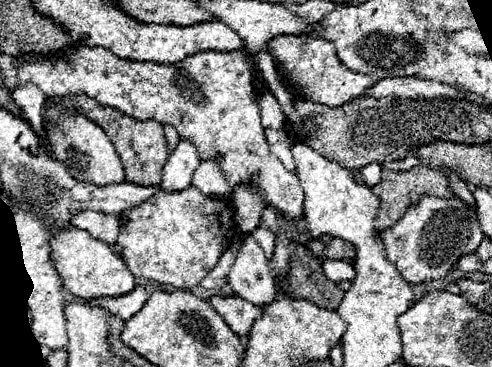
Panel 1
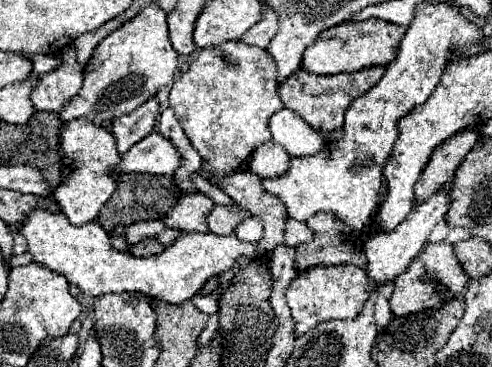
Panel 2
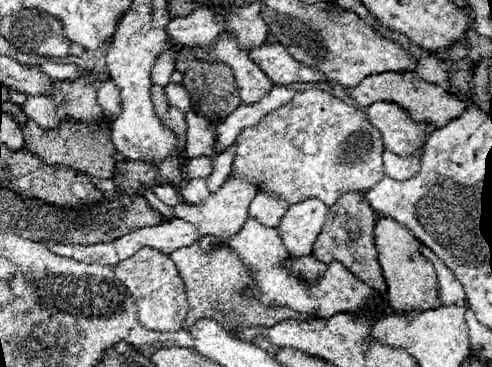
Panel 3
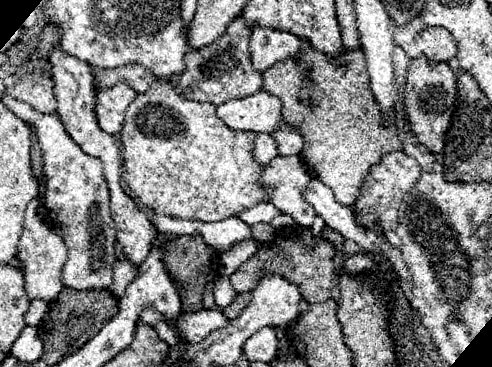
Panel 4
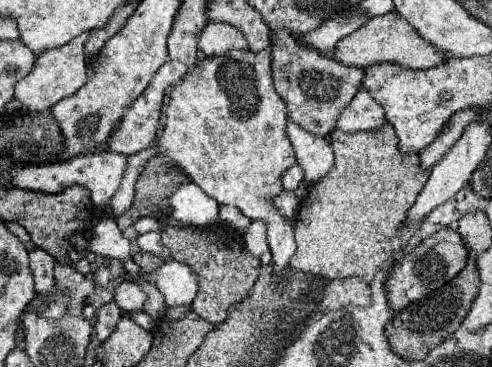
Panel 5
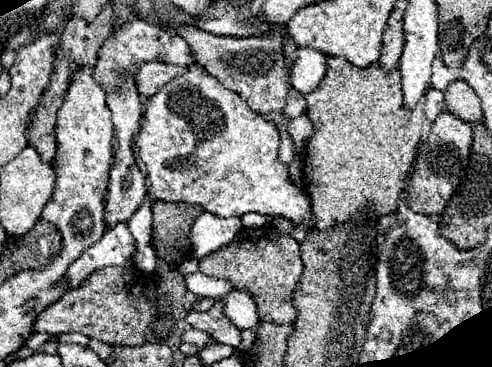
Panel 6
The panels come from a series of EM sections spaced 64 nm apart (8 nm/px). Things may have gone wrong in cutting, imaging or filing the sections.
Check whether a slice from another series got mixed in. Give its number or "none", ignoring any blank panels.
none

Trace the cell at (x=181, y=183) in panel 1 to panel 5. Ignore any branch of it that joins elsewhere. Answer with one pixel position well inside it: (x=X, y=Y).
(x=315, y=154)

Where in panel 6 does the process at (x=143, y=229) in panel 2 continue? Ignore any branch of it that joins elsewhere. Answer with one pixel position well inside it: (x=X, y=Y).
(x=197, y=284)

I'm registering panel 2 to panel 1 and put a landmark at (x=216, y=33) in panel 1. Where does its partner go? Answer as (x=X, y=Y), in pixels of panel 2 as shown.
(x=397, y=213)

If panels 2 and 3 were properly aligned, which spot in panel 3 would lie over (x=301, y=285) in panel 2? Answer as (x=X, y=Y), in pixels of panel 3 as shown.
(x=159, y=259)

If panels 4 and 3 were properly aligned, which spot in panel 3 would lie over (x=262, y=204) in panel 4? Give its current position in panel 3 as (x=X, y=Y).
(x=220, y=184)

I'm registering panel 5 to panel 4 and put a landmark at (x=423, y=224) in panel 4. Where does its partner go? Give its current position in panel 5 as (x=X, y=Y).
(x=328, y=345)

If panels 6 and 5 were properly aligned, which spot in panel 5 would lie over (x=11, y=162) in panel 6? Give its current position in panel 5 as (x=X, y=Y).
(x=54, y=47)

